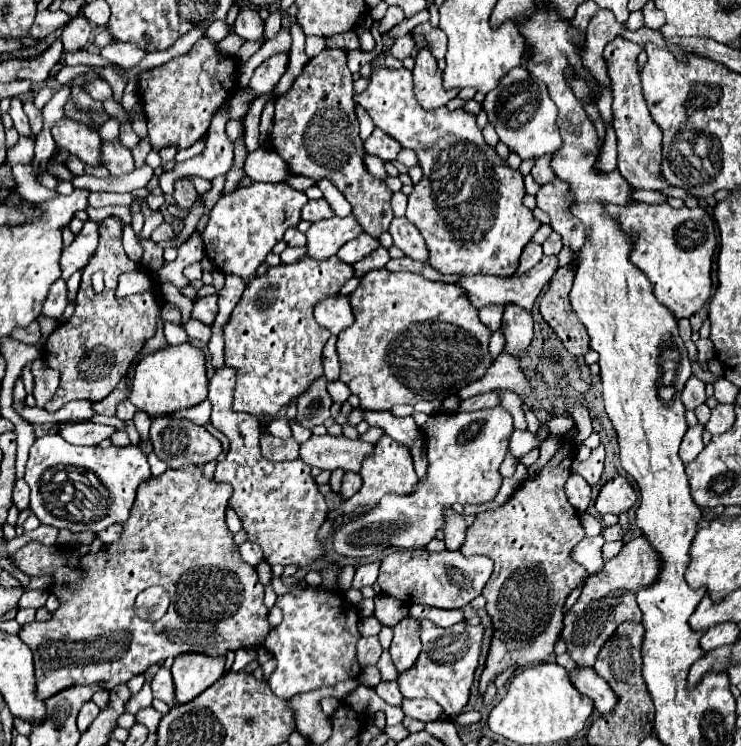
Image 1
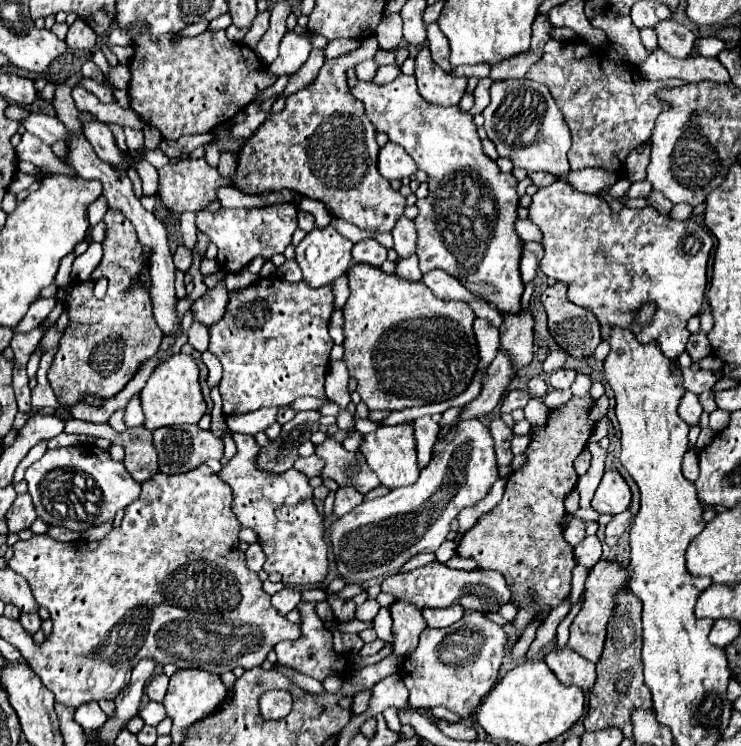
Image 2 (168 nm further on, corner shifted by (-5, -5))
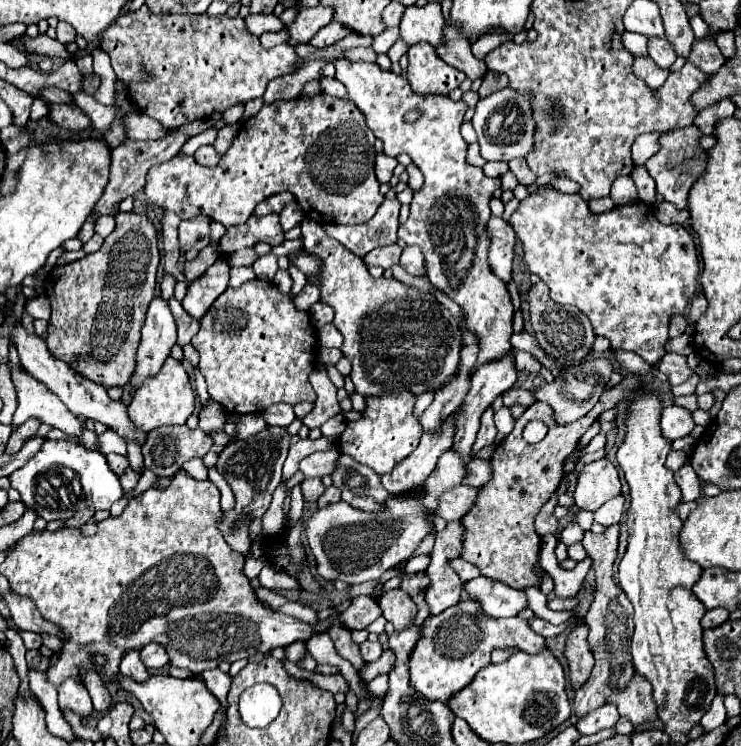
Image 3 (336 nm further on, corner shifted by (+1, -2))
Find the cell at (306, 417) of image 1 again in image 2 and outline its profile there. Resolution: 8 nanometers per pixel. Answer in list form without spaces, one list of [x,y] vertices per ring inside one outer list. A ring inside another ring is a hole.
[[[318,410],[298,412],[292,422],[282,426],[282,434],[272,440],[272,448],[262,448],[260,468],[268,468],[270,472],[286,472],[292,468],[300,444],[320,430],[320,418],[322,414]]]

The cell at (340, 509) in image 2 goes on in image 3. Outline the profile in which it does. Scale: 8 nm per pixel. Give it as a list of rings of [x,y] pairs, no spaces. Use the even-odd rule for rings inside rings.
[[[332,485],[332,487],[328,487],[322,495],[320,495],[320,499],[316,501],[316,505],[318,507],[326,507],[326,505],[332,505],[332,503],[338,503],[340,501],[340,493],[338,493],[338,489]]]

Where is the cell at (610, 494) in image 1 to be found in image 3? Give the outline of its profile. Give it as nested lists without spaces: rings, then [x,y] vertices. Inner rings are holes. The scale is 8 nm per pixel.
[[[606,457],[596,459],[578,471],[574,489],[576,507],[594,511],[610,497],[616,497],[618,493],[620,493],[618,471]]]

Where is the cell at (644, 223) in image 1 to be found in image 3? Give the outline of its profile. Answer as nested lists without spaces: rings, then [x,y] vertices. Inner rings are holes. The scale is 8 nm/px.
[[[546,189],[542,193],[532,193],[528,195],[524,201],[520,201],[520,207],[518,211],[512,215],[510,219],[510,225],[512,229],[518,233],[522,245],[524,245],[524,259],[528,263],[528,269],[530,273],[536,273],[550,289],[550,299],[556,301],[558,305],[574,305],[578,307],[592,323],[592,329],[596,335],[602,335],[610,341],[610,349],[612,351],[632,351],[636,355],[640,355],[644,361],[648,363],[656,363],[662,359],[662,355],[666,353],[664,351],[664,343],[668,341],[668,321],[674,313],[684,313],[690,299],[694,297],[696,293],[696,287],[698,287],[698,255],[696,255],[696,247],[694,247],[694,239],[690,235],[690,231],[686,231],[682,225],[662,225],[656,215],[654,215],[654,209],[644,203],[644,201],[634,201],[634,203],[628,203],[628,205],[616,205],[612,211],[608,213],[592,213],[586,205],[586,201],[578,195],[566,195],[566,193],[558,193],[554,189]]]

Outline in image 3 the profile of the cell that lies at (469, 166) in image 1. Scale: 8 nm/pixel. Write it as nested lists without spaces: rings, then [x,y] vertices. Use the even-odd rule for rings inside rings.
[[[338,59],[338,61],[334,61],[334,67],[336,67],[336,79],[350,93],[350,101],[354,101],[354,105],[364,113],[366,125],[376,135],[376,139],[380,139],[384,143],[384,153],[386,155],[408,153],[412,157],[414,165],[424,175],[424,187],[418,193],[414,193],[414,199],[410,203],[410,215],[408,215],[406,223],[398,227],[398,237],[404,239],[406,245],[420,247],[420,251],[424,255],[424,269],[426,269],[428,281],[438,291],[448,295],[456,305],[460,305],[466,331],[474,333],[478,339],[480,351],[478,351],[476,365],[472,367],[472,373],[474,373],[486,361],[496,361],[512,349],[512,345],[510,345],[512,301],[510,301],[510,293],[506,289],[506,283],[502,279],[494,277],[494,273],[490,273],[490,267],[486,267],[486,253],[488,253],[488,243],[490,243],[484,233],[486,221],[490,219],[488,201],[492,199],[494,189],[500,187],[500,179],[490,179],[482,173],[480,167],[466,163],[468,143],[460,135],[460,125],[462,125],[464,113],[468,107],[464,105],[464,101],[452,101],[446,95],[414,93],[404,75],[384,71],[384,69],[380,69],[378,63]],[[410,109],[420,109],[422,117],[414,123],[404,123],[404,113]],[[458,199],[466,201],[474,211],[458,211]]]

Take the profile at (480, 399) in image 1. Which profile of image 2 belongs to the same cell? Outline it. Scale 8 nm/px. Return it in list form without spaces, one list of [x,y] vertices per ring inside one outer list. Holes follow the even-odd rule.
[[[512,390],[508,392],[502,402],[500,402],[500,412],[512,412],[516,408],[524,408],[526,402],[530,400],[530,394],[524,390]]]

